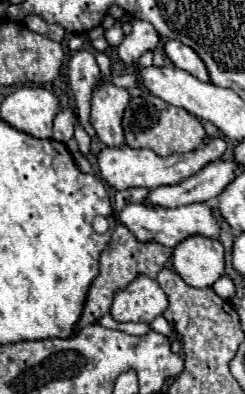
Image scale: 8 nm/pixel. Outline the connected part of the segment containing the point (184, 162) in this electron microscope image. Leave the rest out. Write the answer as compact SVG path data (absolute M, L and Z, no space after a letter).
M214 137L210 139L206 145L190 151L190 153L174 153L168 157L162 157L158 153L154 153L152 149L132 149L132 147L120 147L120 149L112 149L112 147L104 147L98 153L98 165L100 165L100 173L106 179L108 185L112 185L114 189L130 189L130 187L146 187L146 189L154 189L154 187L162 187L162 185L178 185L180 181L186 181L188 177L196 175L200 169L204 169L208 163L224 157L228 145L224 139Z

